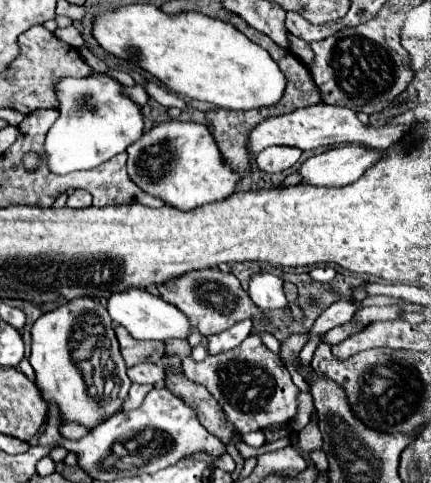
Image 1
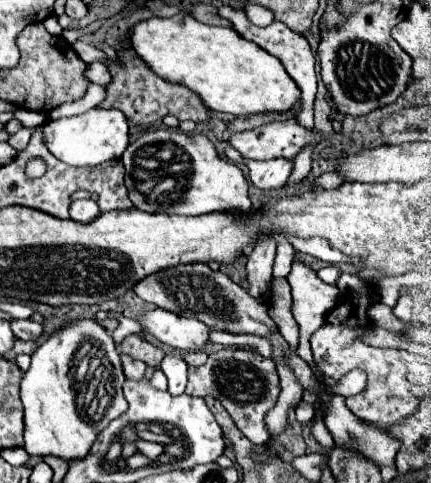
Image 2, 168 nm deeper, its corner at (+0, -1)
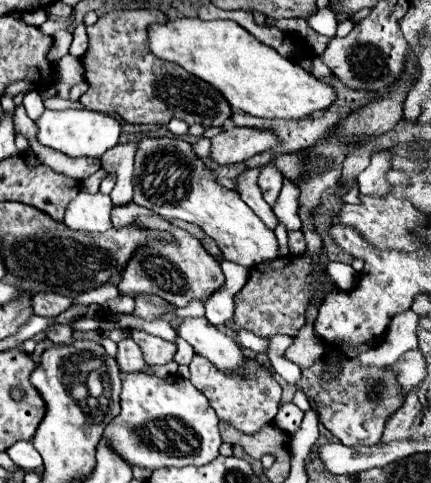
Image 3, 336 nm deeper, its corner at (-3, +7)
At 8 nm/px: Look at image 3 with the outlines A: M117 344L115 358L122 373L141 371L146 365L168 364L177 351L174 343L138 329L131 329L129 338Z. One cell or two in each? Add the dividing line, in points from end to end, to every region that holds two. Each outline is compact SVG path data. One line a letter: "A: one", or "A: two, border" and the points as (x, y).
A: two, border (129, 336), (140, 349), (143, 360), (147, 364)

